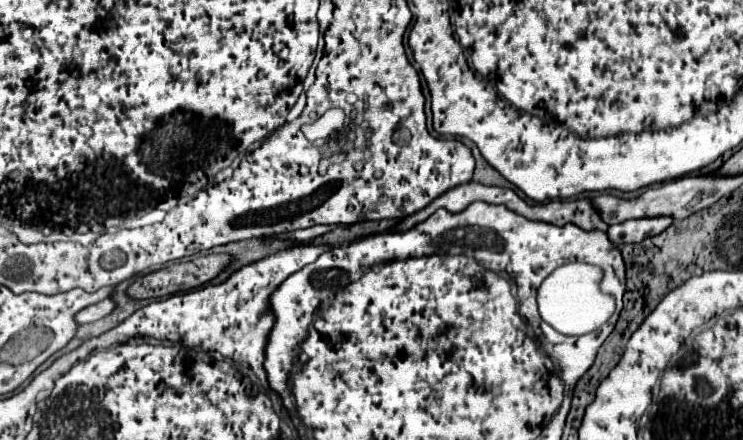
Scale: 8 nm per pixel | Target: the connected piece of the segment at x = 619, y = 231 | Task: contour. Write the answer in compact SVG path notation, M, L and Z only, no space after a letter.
M655 217L655 219L635 219L627 221L621 225L611 225L607 235L611 243L621 245L621 243L637 243L647 237L659 235L663 229L667 229L673 223L671 217Z

